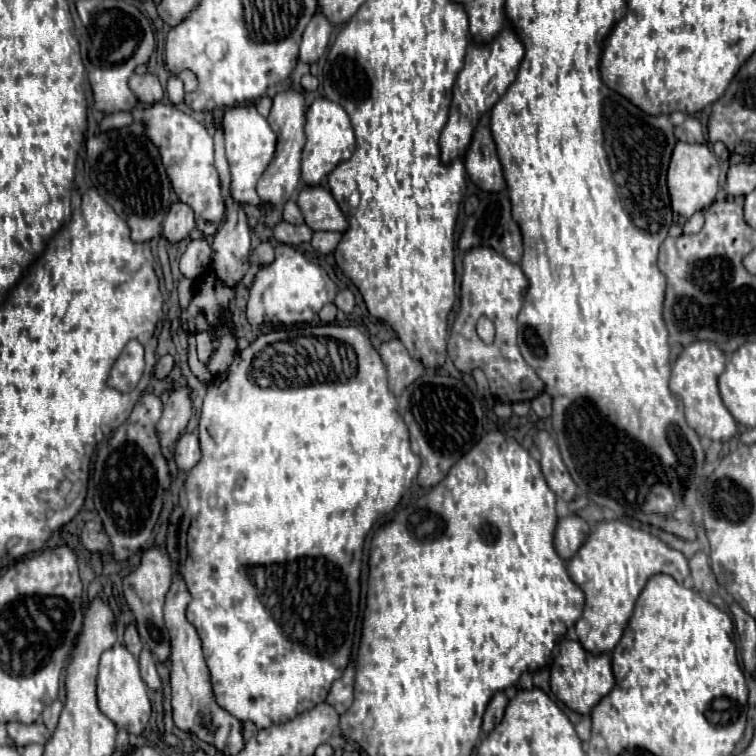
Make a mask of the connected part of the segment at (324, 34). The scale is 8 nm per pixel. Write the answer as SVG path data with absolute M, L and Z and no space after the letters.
M317 13L303 33L299 61L309 65L315 63L325 53L329 45L329 35L331 35L331 23L325 19L325 15Z

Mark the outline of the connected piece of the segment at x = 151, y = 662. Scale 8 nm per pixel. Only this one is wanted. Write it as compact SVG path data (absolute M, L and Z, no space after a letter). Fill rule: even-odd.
M143 647L141 655L139 655L139 667L141 667L141 677L147 683L147 687L151 687L151 689L157 691L161 687L161 679L157 675L155 659L153 659L153 655L151 655L151 651L147 647Z

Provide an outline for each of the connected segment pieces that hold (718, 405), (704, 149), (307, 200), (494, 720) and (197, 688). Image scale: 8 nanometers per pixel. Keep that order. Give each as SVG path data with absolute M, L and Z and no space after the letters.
M695 341L683 349L679 359L673 365L671 373L671 391L683 399L685 405L685 419L687 425L699 435L711 441L729 441L737 433L737 425L733 415L721 401L717 389L717 377L725 369L725 355L723 351L711 341Z
M677 143L671 155L669 171L667 171L667 185L671 195L671 207L675 213L683 217L691 217L697 211L707 209L713 203L717 189L719 189L719 161L707 145L691 145L691 143Z
M303 187L297 205L305 217L305 223L313 231L347 231L347 219L343 217L333 195L325 187Z
M503 691L495 693L493 699L489 701L487 709L485 709L485 715L483 715L483 733L487 735L501 719L503 719L503 713L505 713L505 707L507 707L507 695Z
M175 573L173 581L171 581L171 589L165 599L165 607L163 607L165 627L171 635L170 684L173 721L179 729L197 733L202 741L215 745L221 751L229 747L229 751L223 751L223 753L237 755L245 747L245 739L241 735L241 723L231 713L221 709L213 699L209 669L207 669L203 653L201 653L201 639L199 639L195 627L185 617L185 609L187 609L189 601L191 601L191 593L187 591L183 577L179 573Z

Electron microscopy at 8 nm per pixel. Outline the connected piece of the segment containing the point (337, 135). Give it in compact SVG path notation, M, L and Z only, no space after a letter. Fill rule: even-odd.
M325 97L315 99L307 109L307 125L305 125L305 147L301 157L301 179L305 185L321 185L323 179L339 165L347 161L355 151L355 133L345 109Z

